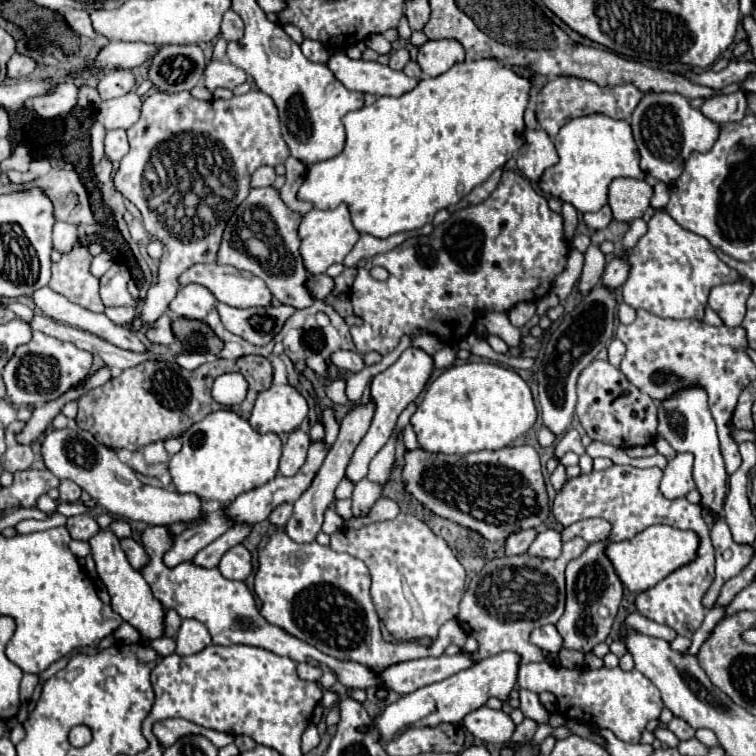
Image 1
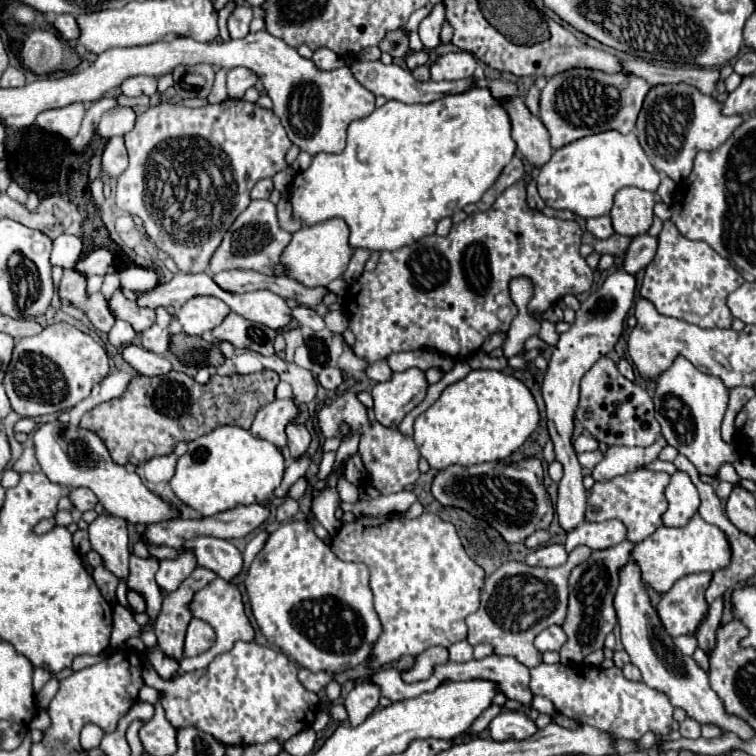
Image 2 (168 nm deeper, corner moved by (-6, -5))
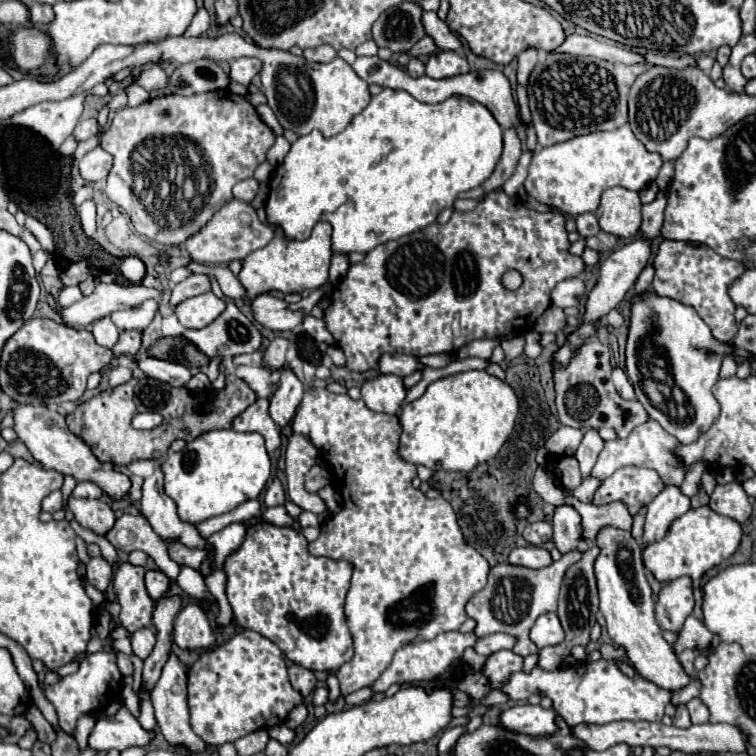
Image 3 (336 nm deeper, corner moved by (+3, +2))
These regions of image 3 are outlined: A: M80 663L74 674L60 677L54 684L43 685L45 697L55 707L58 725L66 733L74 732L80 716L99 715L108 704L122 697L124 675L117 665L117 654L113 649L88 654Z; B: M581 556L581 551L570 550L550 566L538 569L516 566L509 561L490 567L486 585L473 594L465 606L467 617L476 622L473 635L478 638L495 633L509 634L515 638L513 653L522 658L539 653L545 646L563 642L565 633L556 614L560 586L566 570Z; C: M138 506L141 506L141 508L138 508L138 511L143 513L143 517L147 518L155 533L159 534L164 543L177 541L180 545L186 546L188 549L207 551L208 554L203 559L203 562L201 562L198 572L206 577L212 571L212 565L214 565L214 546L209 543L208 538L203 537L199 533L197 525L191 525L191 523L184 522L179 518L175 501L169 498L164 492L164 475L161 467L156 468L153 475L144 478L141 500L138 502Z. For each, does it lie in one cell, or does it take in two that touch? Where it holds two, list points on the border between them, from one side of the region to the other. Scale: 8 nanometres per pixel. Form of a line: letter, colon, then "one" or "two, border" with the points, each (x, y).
A: one
B: two, border (555, 612), (548, 611), (543, 613), (530, 627), (529, 637), (539, 648)
C: one

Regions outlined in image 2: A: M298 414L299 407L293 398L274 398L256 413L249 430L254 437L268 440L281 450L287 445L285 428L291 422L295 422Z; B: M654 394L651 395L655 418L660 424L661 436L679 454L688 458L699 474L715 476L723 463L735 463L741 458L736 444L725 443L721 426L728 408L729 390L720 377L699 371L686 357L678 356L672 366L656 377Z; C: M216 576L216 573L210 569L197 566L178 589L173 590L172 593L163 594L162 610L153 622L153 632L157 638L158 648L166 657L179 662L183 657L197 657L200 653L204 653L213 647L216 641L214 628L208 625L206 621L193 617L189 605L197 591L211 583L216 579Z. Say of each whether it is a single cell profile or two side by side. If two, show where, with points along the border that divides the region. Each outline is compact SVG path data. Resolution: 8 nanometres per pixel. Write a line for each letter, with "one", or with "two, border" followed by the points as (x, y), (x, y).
A: one
B: one
C: two, border (193, 617), (185, 630), (182, 649), (184, 656)

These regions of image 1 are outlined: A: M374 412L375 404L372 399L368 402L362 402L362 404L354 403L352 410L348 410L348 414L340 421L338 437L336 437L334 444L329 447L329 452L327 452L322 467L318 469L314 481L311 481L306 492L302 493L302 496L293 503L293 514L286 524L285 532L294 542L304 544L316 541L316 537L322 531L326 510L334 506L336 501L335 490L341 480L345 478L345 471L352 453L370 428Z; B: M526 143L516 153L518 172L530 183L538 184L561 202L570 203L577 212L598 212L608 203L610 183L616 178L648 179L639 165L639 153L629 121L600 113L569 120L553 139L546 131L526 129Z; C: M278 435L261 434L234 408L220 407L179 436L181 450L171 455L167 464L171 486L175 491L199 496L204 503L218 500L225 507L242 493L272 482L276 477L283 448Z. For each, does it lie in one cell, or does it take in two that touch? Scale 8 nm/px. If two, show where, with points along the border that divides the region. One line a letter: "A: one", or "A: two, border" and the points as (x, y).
A: one
B: two, border (553, 139), (552, 143), (558, 159), (543, 172), (539, 179), (539, 184)
C: one

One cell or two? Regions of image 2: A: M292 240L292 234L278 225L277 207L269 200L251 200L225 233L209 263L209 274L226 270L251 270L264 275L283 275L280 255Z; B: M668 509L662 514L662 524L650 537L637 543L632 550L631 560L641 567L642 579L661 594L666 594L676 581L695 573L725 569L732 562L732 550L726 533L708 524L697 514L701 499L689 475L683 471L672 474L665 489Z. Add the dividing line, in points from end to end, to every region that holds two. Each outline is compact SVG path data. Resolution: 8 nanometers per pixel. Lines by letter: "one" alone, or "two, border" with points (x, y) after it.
A: one
B: two, border (697, 514), (683, 526), (662, 526)

